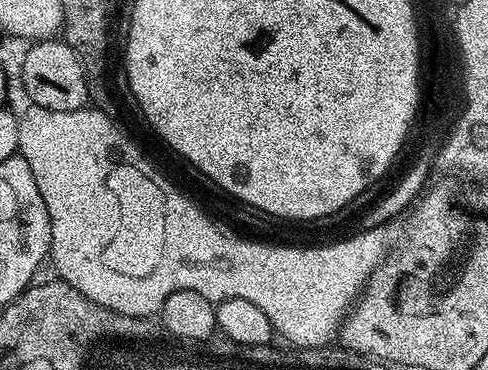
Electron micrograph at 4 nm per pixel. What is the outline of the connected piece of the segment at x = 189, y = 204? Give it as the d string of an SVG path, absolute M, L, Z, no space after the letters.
M29 106L27 110L28 112L23 112L23 114L20 115L20 128L18 129L18 145L20 146L20 149L18 155L25 159L26 164L30 165L30 170L34 175L35 184L38 185L38 190L42 195L42 199L46 203L46 211L49 214L50 221L52 222L52 247L50 252L50 263L52 261L53 265L56 266L56 271L58 274L60 274L57 276L59 276L63 282L68 283L74 289L78 289L78 293L82 293L86 297L90 297L90 301L94 301L106 309L117 311L123 315L129 315L135 319L148 319L149 317L159 316L162 305L166 301L166 297L170 297L170 293L181 291L182 289L190 289L194 293L202 293L202 297L206 297L208 300L210 300L210 302L215 304L221 303L224 299L242 297L242 301L250 301L253 305L258 305L258 309L262 309L262 313L266 313L266 317L270 317L270 325L272 326L273 332L275 332L279 338L281 335L281 337L284 338L281 340L283 340L285 344L294 346L296 348L326 347L337 338L340 325L344 322L344 316L348 314L352 304L356 302L360 292L368 286L369 277L371 277L371 275L378 270L381 263L383 263L386 258L386 247L384 251L384 235L382 233L384 231L380 229L364 229L361 230L361 235L352 235L349 237L349 239L340 239L337 241L337 243L326 244L325 247L279 247L279 245L276 243L255 243L255 241L252 239L243 239L242 236L235 235L230 228L223 227L223 225L220 223L215 223L215 221L212 220L211 217L208 216L207 213L204 212L203 209L200 208L190 196L183 195L183 193L180 192L179 189L176 188L175 185L172 184L171 181L168 180L167 177L164 176L163 173L160 172L159 169L156 168L155 165L152 164L151 161L148 160L147 157L144 156L143 153L140 152L139 149L127 139L126 136L124 136L124 131L118 124L116 124L118 122L115 118L106 116L102 112L95 109L81 109L78 111L51 111L50 109Z

